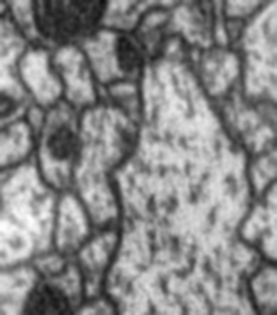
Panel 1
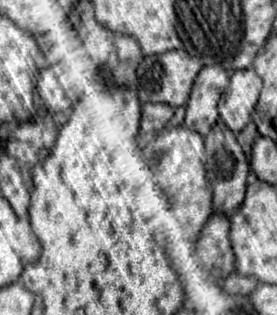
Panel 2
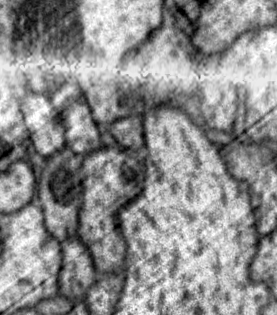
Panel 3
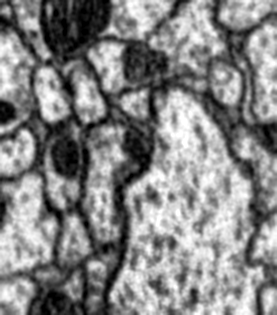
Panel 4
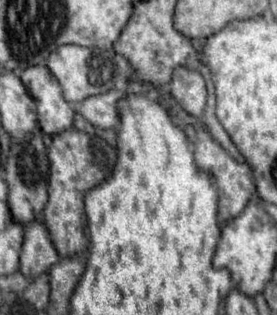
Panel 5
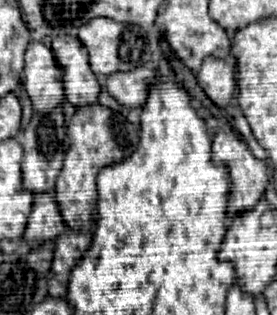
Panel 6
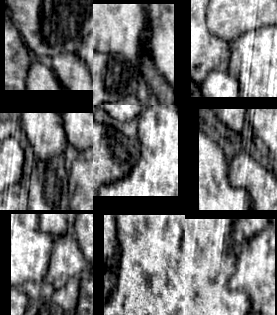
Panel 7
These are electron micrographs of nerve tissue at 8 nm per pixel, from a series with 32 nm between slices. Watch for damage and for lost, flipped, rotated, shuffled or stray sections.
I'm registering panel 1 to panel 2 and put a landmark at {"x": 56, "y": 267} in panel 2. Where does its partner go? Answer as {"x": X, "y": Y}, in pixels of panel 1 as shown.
{"x": 226, "y": 253}

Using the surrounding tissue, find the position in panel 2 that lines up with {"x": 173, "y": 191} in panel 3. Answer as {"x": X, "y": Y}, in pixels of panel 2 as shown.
{"x": 111, "y": 168}

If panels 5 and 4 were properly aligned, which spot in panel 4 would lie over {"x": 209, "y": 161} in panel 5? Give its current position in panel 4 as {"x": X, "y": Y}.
{"x": 245, "y": 157}

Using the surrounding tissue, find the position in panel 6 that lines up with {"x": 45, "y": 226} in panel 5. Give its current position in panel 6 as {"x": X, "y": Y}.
{"x": 57, "y": 194}

